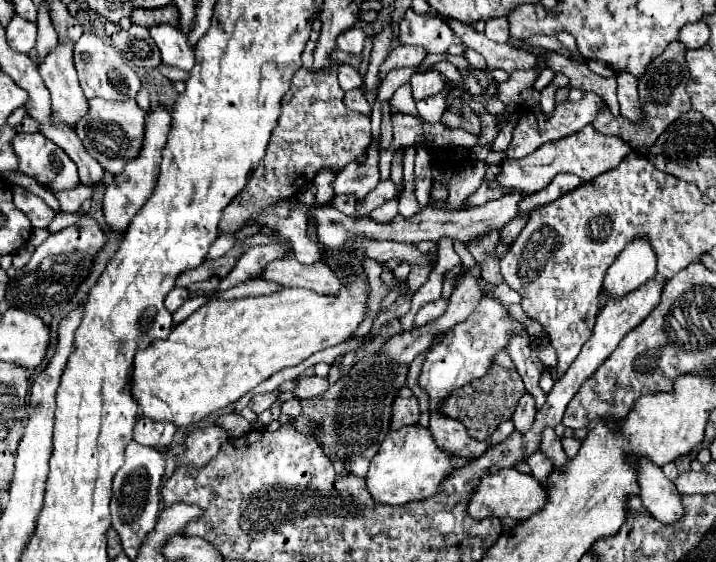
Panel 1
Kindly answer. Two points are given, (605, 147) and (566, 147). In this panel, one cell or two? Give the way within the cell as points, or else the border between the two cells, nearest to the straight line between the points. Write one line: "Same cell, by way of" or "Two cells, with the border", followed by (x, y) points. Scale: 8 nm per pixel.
Same cell, by way of (584, 151), (575, 145)

